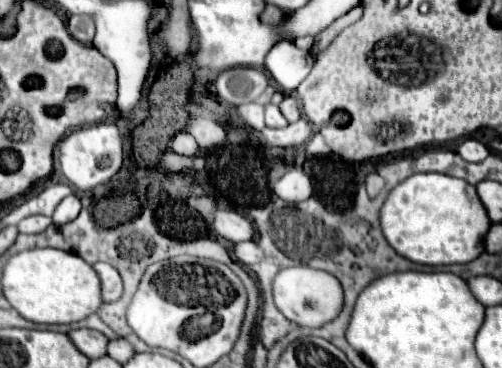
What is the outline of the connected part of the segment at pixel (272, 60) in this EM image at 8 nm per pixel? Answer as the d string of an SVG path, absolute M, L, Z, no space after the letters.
M279 43L265 57L265 69L283 93L293 93L297 85L309 75L313 57L309 51L301 51L295 43Z

